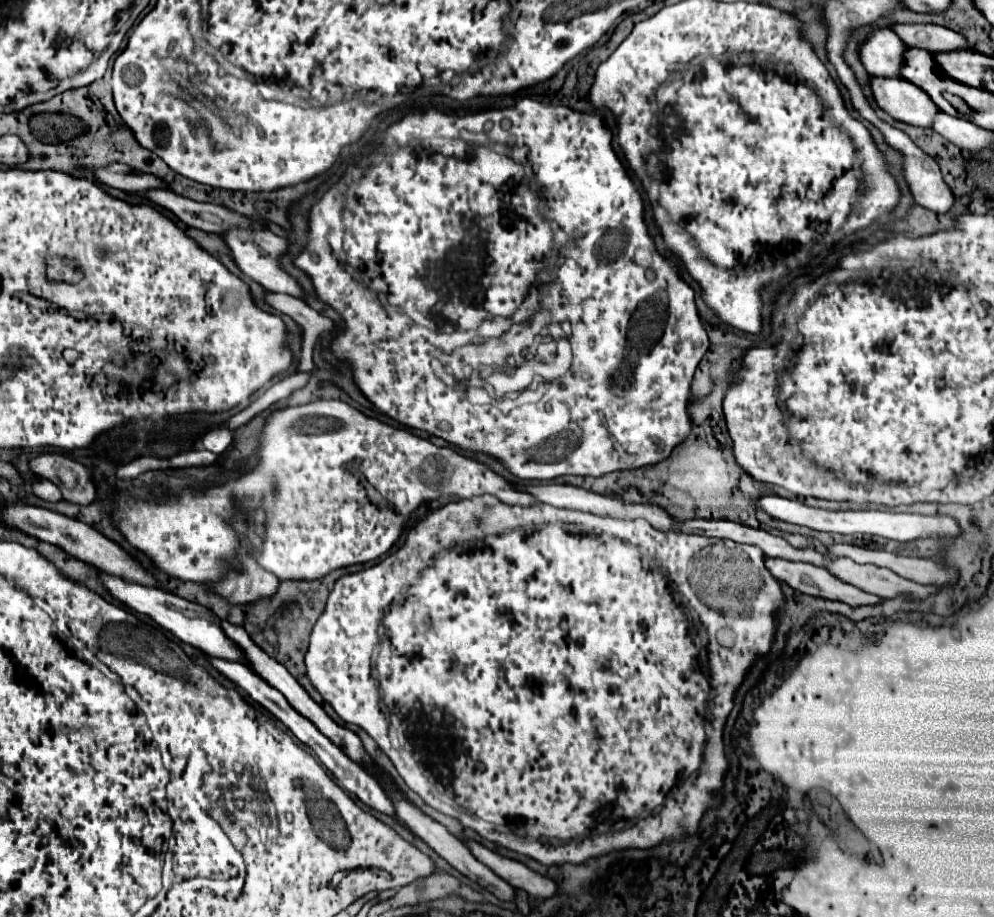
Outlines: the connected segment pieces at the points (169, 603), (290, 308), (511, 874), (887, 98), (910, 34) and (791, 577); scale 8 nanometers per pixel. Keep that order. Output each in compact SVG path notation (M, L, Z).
M98 573L98 581L104 585L104 589L114 597L118 599L120 603L124 603L126 607L142 613L142 615L148 615L150 619L154 619L162 629L170 631L172 635L176 635L180 641L196 647L196 649L202 649L204 653L212 655L212 657L222 657L222 659L228 659L228 661L238 661L238 663L244 663L242 661L242 653L238 653L238 649L234 649L234 645L230 645L230 641L226 641L226 635L222 633L222 627L220 627L220 619L206 607L198 605L198 603L192 603L192 601L186 601L182 597L174 597L172 593L166 593L162 589L156 589L156 587L146 587L146 585L138 585L138 583L132 583L132 581L126 581L122 577L116 577L116 575L110 575L110 573Z
M266 293L264 301L266 301L266 305L274 307L276 311L292 317L304 329L304 349L302 349L302 355L298 359L296 369L298 371L312 371L314 369L314 361L312 361L314 343L320 333L332 329L332 321L328 317L320 315L318 311L310 309L302 299L292 297L292 295Z
M468 841L466 845L470 847L470 851L474 853L474 857L478 861L482 861L486 867L490 867L498 877L508 881L514 889L522 889L530 897L536 897L536 899L548 899L548 897L554 897L558 893L558 885L550 877L544 877L540 873L530 871L520 861L506 859L506 857L486 849L484 845L474 843L474 841Z
M870 75L870 89L876 105L882 111L908 125L930 127L934 113L940 111L922 89L910 85L910 81L902 81L900 77Z
M894 23L890 29L902 39L908 47L918 47L928 53L940 53L948 49L962 49L954 47L954 43L964 43L958 33L950 29L942 29L940 25L922 25L922 23Z
M766 559L766 567L778 581L788 583L792 589L800 593L842 601L852 607L884 603L882 597L866 593L854 585L840 581L824 567L816 567L800 561L786 561L786 559Z

